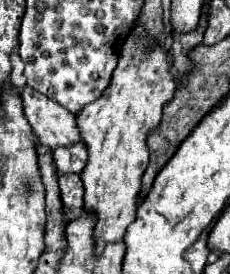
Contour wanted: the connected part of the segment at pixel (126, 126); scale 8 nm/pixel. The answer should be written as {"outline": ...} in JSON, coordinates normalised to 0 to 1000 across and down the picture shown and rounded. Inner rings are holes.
{"outline":[[[609,91],[583,99],[574,135],[548,142],[522,215],[513,215],[513,245],[487,274],[487,296],[470,310],[470,325],[452,332],[452,347],[400,376],[383,376],[383,391],[365,391],[348,405],[348,420],[330,427],[348,485],[357,485],[357,515],[383,536],[383,595],[357,624],[357,668],[365,668],[365,770],[417,792],[417,821],[409,821],[409,880],[417,880],[417,931],[443,931],[461,887],[504,887],[539,865],[548,828],[583,807],[583,777],[600,755],[600,704],[609,704],[609,653],[643,609],[643,536],[635,536],[635,507],[643,493],[696,456],[704,434],[704,391],[748,361],[765,325],[757,303],[757,266],[739,259],[739,245],[722,237],[722,193],[678,172],[652,193],[635,193],[626,179],[626,106]]]}

